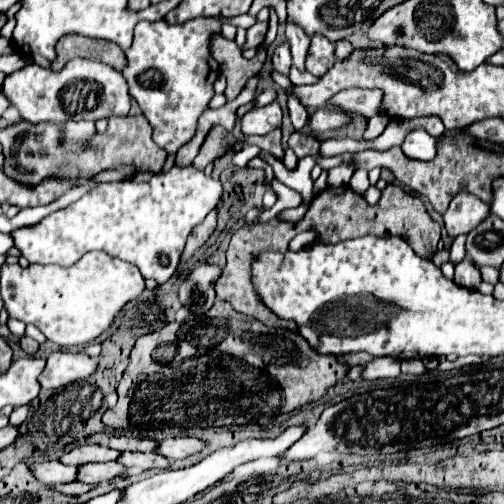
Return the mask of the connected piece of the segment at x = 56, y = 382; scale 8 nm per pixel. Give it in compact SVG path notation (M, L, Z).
M52 352L40 374L40 384L50 390L62 390L72 382L86 380L98 368L98 360L84 352Z

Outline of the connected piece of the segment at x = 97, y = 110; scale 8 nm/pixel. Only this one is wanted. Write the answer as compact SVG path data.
M72 60L60 72L46 70L38 64L30 64L4 80L2 94L18 108L20 116L28 122L54 122L64 124L68 120L100 120L110 116L124 116L130 110L128 84L120 72L108 64L94 60Z

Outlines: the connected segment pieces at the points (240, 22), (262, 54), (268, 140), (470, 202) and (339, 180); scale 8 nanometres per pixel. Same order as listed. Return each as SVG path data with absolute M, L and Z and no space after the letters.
M248 13L233 18L224 18L222 16L218 16L217 18L222 24L229 23L233 26L242 27L246 30L250 28L250 26L254 25L257 21L256 17L251 16Z
M212 34L210 40L210 52L212 56L218 60L222 74L228 78L228 86L226 86L226 100L232 98L232 94L240 94L240 90L244 88L246 80L254 74L258 74L266 62L266 48L260 46L256 56L252 60L242 58L242 50L238 48L238 44L234 40L226 40L222 34Z
M276 130L276 132L270 132L270 134L266 134L266 136L248 136L246 142L248 142L248 144L256 144L258 148L276 154L278 158L282 158L282 154L284 154L284 150L282 150L282 146L280 146L280 132L278 132L278 130Z
M460 192L450 202L448 210L444 212L444 226L446 232L456 238L460 234L468 234L474 230L482 220L486 220L490 214L490 208L486 202L476 198L474 194Z
M344 164L344 166L332 168L330 176L328 176L328 184L348 184L352 174L354 174L354 166L352 164Z

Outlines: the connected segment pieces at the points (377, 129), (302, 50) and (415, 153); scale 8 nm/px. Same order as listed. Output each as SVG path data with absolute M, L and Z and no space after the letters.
M384 114L374 116L374 118L370 120L370 124L368 124L366 132L364 132L364 138L376 138L376 136L386 128L386 124L388 124L388 122L390 122L390 118L388 118L388 116L384 116Z
M286 24L286 36L288 36L288 44L292 48L292 60L294 66L300 72L306 72L306 56L308 56L308 48L310 48L310 38L304 34L302 28L296 28L296 24Z
M416 128L406 136L402 150L406 156L416 160L432 160L436 158L436 152L438 152L438 138L430 136L422 128Z

